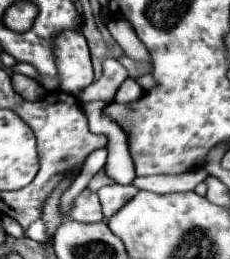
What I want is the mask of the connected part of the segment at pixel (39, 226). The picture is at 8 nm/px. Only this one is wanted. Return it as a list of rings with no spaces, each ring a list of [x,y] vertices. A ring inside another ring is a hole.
[[[35,221],[35,223],[29,225],[29,229],[25,231],[25,235],[27,235],[29,239],[35,239],[35,241],[47,241],[47,233],[45,233],[45,231],[47,231],[47,229],[45,229],[43,221]]]

